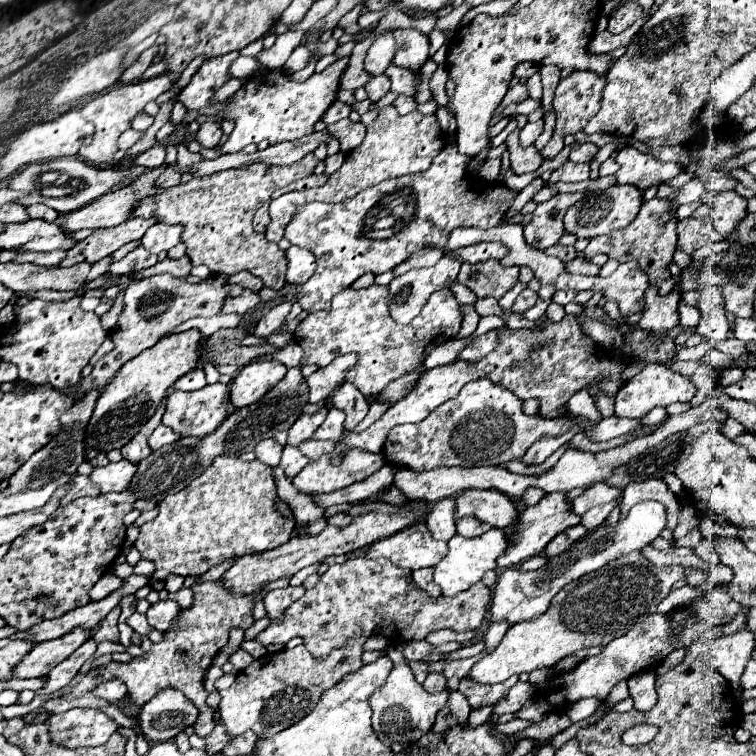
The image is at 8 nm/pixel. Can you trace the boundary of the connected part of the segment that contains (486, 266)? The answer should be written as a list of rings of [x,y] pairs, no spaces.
[[[486,261],[480,265],[462,263],[458,283],[466,285],[476,297],[500,299],[518,281],[518,267],[502,267],[498,261]]]

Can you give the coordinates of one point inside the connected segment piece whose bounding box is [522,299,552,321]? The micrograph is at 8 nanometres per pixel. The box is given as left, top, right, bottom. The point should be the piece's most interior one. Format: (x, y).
(537, 312)

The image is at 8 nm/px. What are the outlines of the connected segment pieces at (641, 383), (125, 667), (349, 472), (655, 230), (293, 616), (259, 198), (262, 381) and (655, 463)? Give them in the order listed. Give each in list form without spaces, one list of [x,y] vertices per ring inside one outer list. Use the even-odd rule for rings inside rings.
[[[646,365],[638,375],[628,379],[620,393],[616,395],[616,417],[628,417],[628,419],[640,419],[654,407],[668,407],[676,401],[690,401],[696,393],[696,387],[692,381],[676,371],[670,371],[664,365]]]
[[[218,579],[216,581],[198,581],[190,589],[194,591],[194,601],[192,601],[190,609],[184,609],[182,613],[176,615],[176,621],[164,633],[164,639],[160,643],[154,643],[148,653],[142,653],[140,657],[132,657],[128,663],[112,661],[96,671],[78,673],[68,685],[70,691],[62,691],[60,697],[64,697],[64,699],[82,697],[82,695],[90,693],[102,679],[104,681],[118,679],[118,681],[126,683],[130,703],[136,707],[142,707],[156,693],[172,687],[172,689],[182,691],[184,697],[198,707],[200,715],[192,727],[194,727],[196,735],[206,737],[214,729],[216,723],[214,723],[214,709],[210,709],[206,705],[208,693],[204,689],[204,675],[206,675],[208,667],[212,665],[214,657],[218,655],[218,651],[228,643],[230,631],[232,629],[246,631],[254,623],[252,609],[254,609],[254,601],[262,595],[262,589],[256,593],[250,593],[250,595],[234,593],[228,587],[224,587]]]
[[[350,449],[340,465],[332,465],[330,455],[310,461],[292,483],[302,493],[330,493],[344,489],[356,481],[364,481],[384,465],[382,453],[368,453],[364,449]]]
[[[654,197],[650,201],[644,201],[642,207],[640,207],[640,213],[636,215],[636,219],[628,227],[592,239],[588,243],[588,247],[586,247],[586,251],[584,251],[586,259],[592,259],[598,253],[604,253],[604,255],[616,259],[618,263],[626,263],[630,259],[636,259],[640,269],[648,275],[650,285],[656,285],[660,295],[668,295],[674,289],[674,279],[672,279],[672,275],[668,271],[668,265],[672,263],[674,251],[676,251],[676,241],[678,241],[676,239],[676,225],[674,225],[674,221],[670,221],[666,227],[658,227],[660,211],[668,211],[668,209],[672,209],[672,203],[668,199]]]
[[[350,557],[342,565],[332,565],[320,581],[304,593],[302,599],[298,599],[292,607],[288,607],[288,613],[284,615],[282,625],[270,625],[264,629],[256,641],[262,645],[268,643],[288,643],[292,637],[302,637],[304,645],[316,659],[328,657],[334,649],[340,649],[346,645],[350,637],[370,637],[370,635],[380,635],[380,637],[390,637],[392,641],[414,641],[414,639],[426,639],[428,633],[438,631],[438,629],[454,629],[454,631],[470,631],[478,629],[484,623],[486,615],[486,605],[492,599],[492,591],[484,583],[472,585],[472,589],[466,589],[458,593],[456,597],[430,597],[424,589],[420,589],[412,575],[410,569],[402,569],[398,565],[392,565],[388,559],[366,559],[366,557]]]
[[[306,155],[298,163],[286,167],[252,165],[248,169],[220,171],[212,177],[194,177],[192,181],[180,183],[172,189],[158,189],[158,195],[152,201],[144,201],[132,217],[140,215],[156,217],[162,223],[182,223],[186,227],[182,241],[188,245],[192,265],[206,265],[212,273],[226,275],[250,271],[260,277],[266,287],[280,291],[286,283],[286,253],[278,249],[276,243],[268,243],[264,233],[254,231],[252,217],[276,189],[312,175],[316,165],[318,159],[314,155]]]
[[[252,361],[242,367],[236,379],[230,385],[230,403],[232,405],[252,405],[262,399],[282,377],[286,367],[278,361]]]
[[[706,421],[706,423],[698,423],[696,427],[692,427],[692,429],[688,429],[688,431],[674,433],[672,437],[666,437],[660,445],[654,445],[652,449],[646,449],[644,453],[636,455],[632,461],[628,461],[628,463],[616,467],[614,473],[612,473],[604,483],[612,485],[612,487],[618,487],[618,489],[624,489],[628,483],[646,481],[646,479],[662,479],[664,475],[674,473],[674,469],[678,467],[678,463],[682,463],[682,461],[690,455],[690,451],[692,451],[692,441],[694,441],[694,439],[698,439],[698,437],[700,437],[702,433],[706,433],[706,431],[714,431],[714,429],[722,431],[722,427],[724,427],[724,423],[718,423],[718,421]]]

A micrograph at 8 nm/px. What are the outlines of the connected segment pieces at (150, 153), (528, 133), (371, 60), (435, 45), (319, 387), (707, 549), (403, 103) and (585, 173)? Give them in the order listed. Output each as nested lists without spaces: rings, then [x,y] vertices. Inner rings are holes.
[[[154,145],[152,149],[148,149],[142,155],[138,155],[134,159],[134,163],[136,165],[144,165],[144,167],[158,167],[158,165],[164,163],[164,155],[166,155],[164,153],[164,145]]]
[[[542,119],[536,121],[536,123],[526,123],[526,125],[520,129],[520,145],[522,145],[522,147],[532,145],[532,143],[538,139],[538,135],[542,133],[542,125],[544,125]]]
[[[384,31],[376,41],[374,45],[370,47],[365,60],[364,67],[368,73],[372,75],[378,75],[382,73],[390,63],[392,63],[392,53],[394,53],[394,35],[392,31]]]
[[[434,29],[430,35],[428,35],[428,39],[430,39],[430,57],[446,43],[446,35],[442,33],[442,31],[438,31],[438,29]]]
[[[348,353],[348,355],[340,355],[336,357],[330,365],[318,369],[316,373],[312,373],[306,383],[310,387],[310,403],[318,403],[324,397],[330,397],[340,383],[344,383],[346,371],[352,369],[358,361],[356,353]]]
[[[702,541],[696,549],[694,549],[694,553],[708,565],[708,567],[716,567],[718,565],[718,559],[716,559],[716,551],[714,551],[714,545],[710,543],[710,541]],[[716,563],[716,565],[714,565]]]
[[[400,95],[400,97],[394,101],[394,107],[398,109],[400,115],[408,115],[408,113],[416,111],[418,103],[414,101],[414,97],[404,97],[404,95]]]
[[[566,161],[562,167],[558,167],[552,177],[550,177],[550,183],[558,183],[558,181],[568,181],[568,183],[574,183],[574,181],[584,181],[590,177],[590,167],[588,165],[580,165],[580,163],[572,163],[572,161]]]

